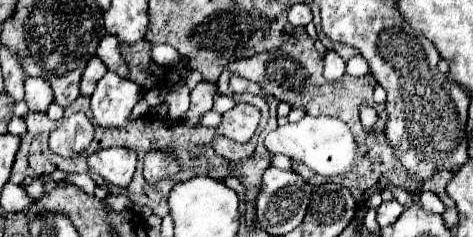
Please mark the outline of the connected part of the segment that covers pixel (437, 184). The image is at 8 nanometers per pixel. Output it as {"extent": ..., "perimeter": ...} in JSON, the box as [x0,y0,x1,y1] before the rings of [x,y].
{"extent":[420,171,454,209],"perimeter":[[[438,171],[436,175],[432,175],[432,179],[426,179],[424,183],[420,183],[420,191],[432,191],[440,197],[440,201],[448,207],[454,209],[454,201],[448,197],[446,193],[446,183],[452,179],[452,171]]]}

